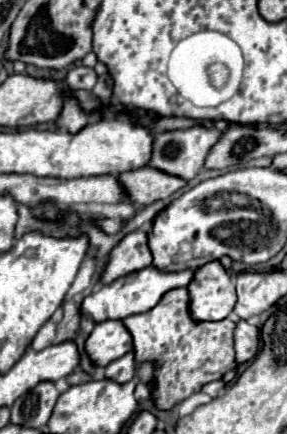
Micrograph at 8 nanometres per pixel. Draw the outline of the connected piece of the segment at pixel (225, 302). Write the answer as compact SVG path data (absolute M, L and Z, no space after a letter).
M219 260L197 268L187 290L195 320L223 320L233 312L237 302L233 278Z

